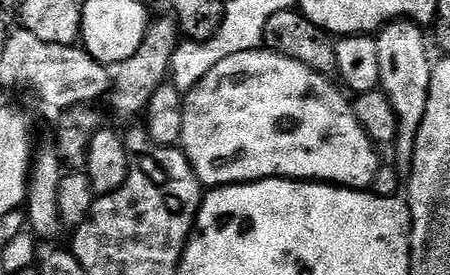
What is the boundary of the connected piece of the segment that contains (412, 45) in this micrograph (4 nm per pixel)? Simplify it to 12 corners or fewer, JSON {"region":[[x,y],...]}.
{"region":[[423,27],[376,34],[379,87],[392,100],[399,171],[414,163],[428,108],[432,57]]}

